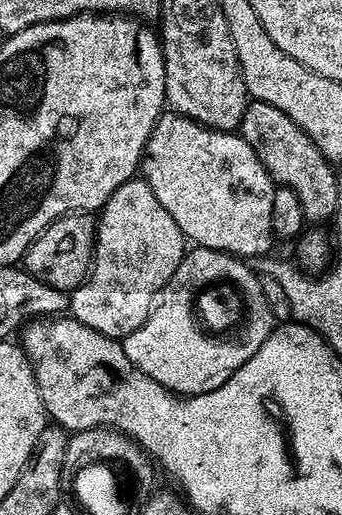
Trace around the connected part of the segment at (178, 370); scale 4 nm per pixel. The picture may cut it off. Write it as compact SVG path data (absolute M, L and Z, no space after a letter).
M194 247L176 267L172 279L164 288L155 293L150 303L148 319L140 327L129 330L121 338L124 355L140 373L156 379L166 390L184 397L195 397L208 391L216 391L232 376L256 351L260 343L268 339L275 327L276 318L264 297L264 287L257 272L249 269L245 260L218 249Z

